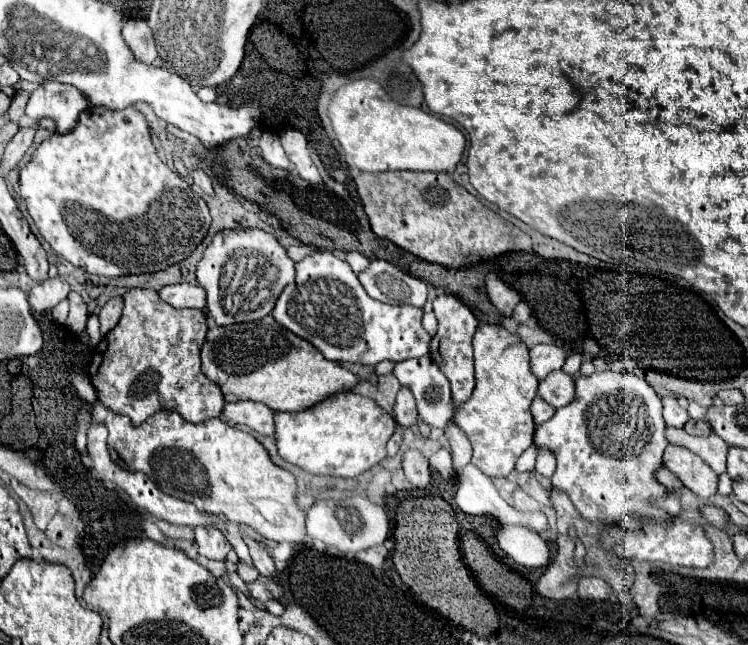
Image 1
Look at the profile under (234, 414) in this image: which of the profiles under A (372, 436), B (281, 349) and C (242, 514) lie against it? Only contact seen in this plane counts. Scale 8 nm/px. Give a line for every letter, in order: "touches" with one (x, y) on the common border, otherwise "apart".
A: touches (274, 424)
B: touches (256, 401)
C: touches (230, 422)

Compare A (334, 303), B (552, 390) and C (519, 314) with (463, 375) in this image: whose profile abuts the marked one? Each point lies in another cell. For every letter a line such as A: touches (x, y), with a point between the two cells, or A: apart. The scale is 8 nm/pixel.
A: touches (429, 346)
B: apart
C: apart

